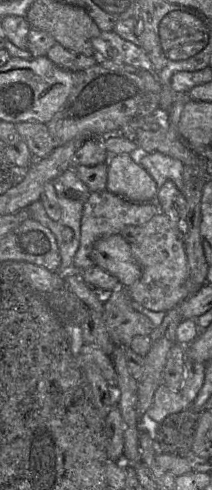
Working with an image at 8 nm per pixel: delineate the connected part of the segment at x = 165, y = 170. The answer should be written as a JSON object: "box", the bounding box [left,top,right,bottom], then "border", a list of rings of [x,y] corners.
{"box":[136,152,185,193],"border":[[[160,152],[142,153],[138,154],[136,158],[155,180],[159,189],[167,180],[171,180],[183,193],[183,171],[185,165],[180,160]]]}

